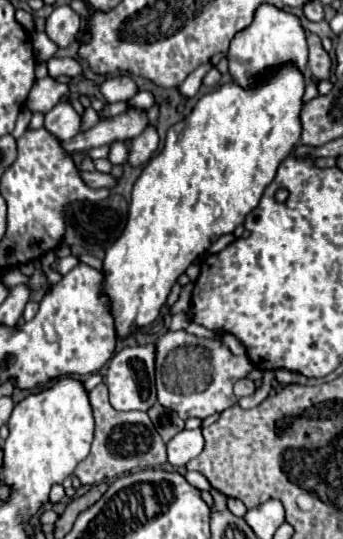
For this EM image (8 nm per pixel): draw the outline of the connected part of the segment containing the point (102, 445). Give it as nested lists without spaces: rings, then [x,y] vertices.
[[[99,383],[89,393],[89,401],[95,419],[95,439],[91,443],[91,453],[75,467],[75,475],[83,485],[97,485],[129,473],[131,469],[149,469],[167,463],[167,447],[145,411],[115,411],[109,403],[105,383]]]

